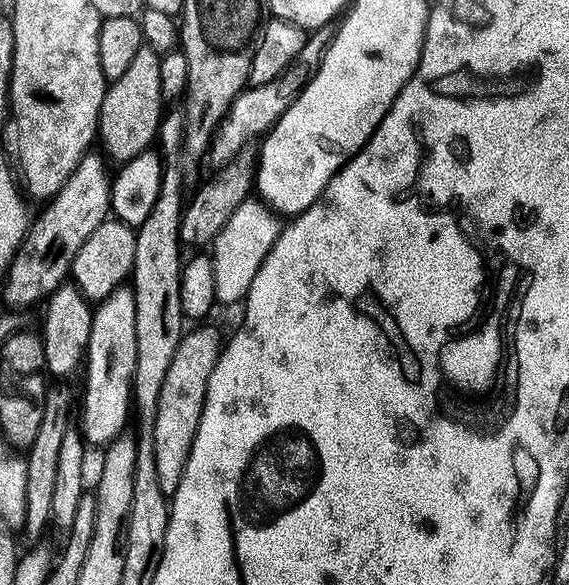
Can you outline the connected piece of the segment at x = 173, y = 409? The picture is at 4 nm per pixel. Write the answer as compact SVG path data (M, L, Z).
M216 328L185 331L178 342L174 358L166 369L161 393L158 394L157 418L154 423L155 469L158 470L158 483L165 494L175 492L178 482L182 482L182 474L186 470L194 438L198 434L198 422L202 422L210 374L214 374L221 347L222 336L220 340L220 332Z

